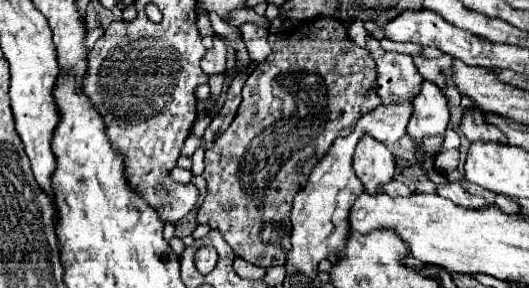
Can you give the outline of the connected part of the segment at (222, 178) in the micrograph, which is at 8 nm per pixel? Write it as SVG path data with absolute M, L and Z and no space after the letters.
M318 17L318 19L312 19L312 21L306 21L302 23L300 27L292 29L292 31L286 31L286 33L280 33L278 37L276 35L270 35L268 37L270 45L272 45L272 55L268 55L268 59L264 63L260 63L256 67L256 73L252 73L242 89L242 103L238 107L238 113L234 117L234 121L230 123L230 127L214 141L214 147L206 151L206 169L204 169L204 179L208 183L208 195L198 211L198 223L206 223L210 225L212 229L218 229L226 243L232 247L232 251L236 253L236 257L244 259L244 261L250 261L254 265L266 265L270 267L270 263L286 263L286 257L288 257L288 247L290 247L290 231L292 231L292 225L288 223L288 217L290 217L290 209L292 209L292 199L296 197L296 193L300 191L300 187L304 187L312 167L328 153L328 147L332 147L332 141L336 141L338 137L344 137L344 135L350 135L352 133L352 127L356 125L356 121L360 119L360 115L372 111L376 105L380 105L380 97L376 95L374 91L374 85L376 85L376 67L372 63L372 57L366 49L358 47L356 43L352 43L350 39L346 39L346 27L340 25L340 21L332 19L332 17Z

